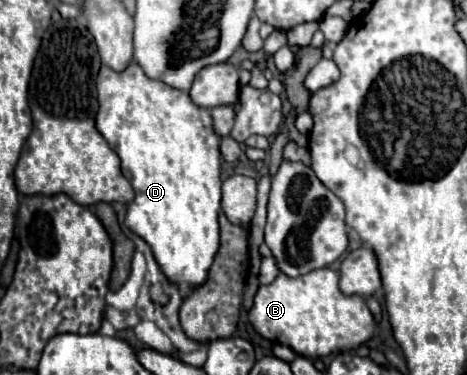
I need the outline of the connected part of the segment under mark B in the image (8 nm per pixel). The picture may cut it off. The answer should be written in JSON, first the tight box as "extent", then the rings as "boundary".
{"extent":[247,267,375,357],"boundary":[[[323,267],[297,279],[279,273],[273,283],[259,285],[253,307],[247,313],[253,329],[275,343],[289,345],[303,357],[327,357],[331,353],[355,349],[373,337],[375,323],[367,303],[359,295],[343,295],[337,271]]]}

